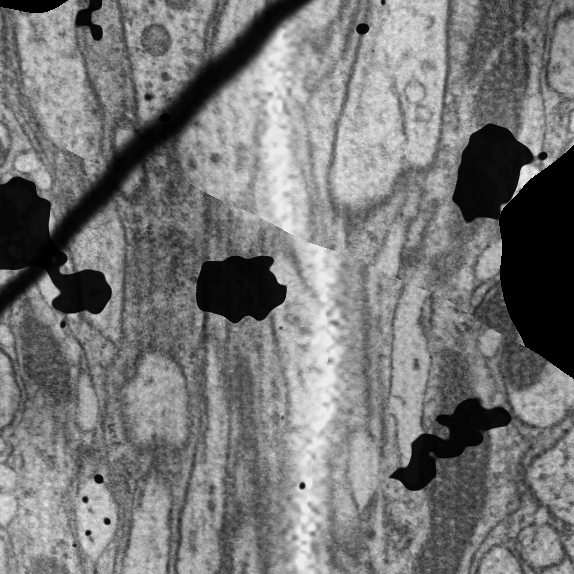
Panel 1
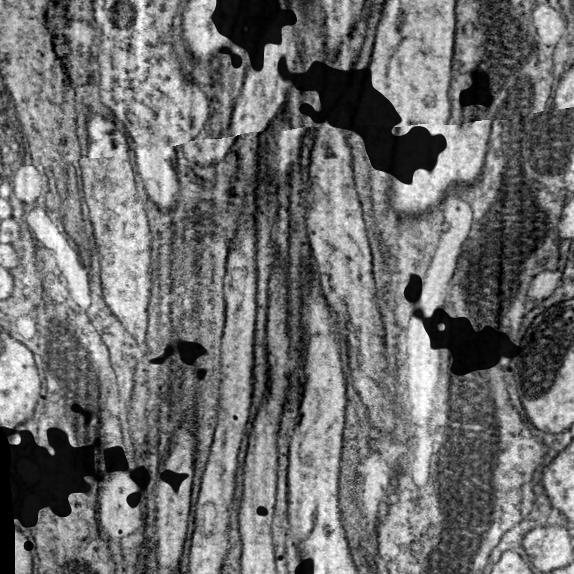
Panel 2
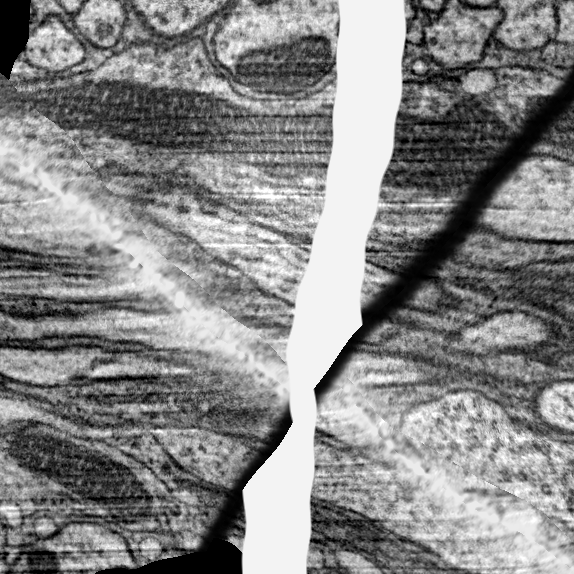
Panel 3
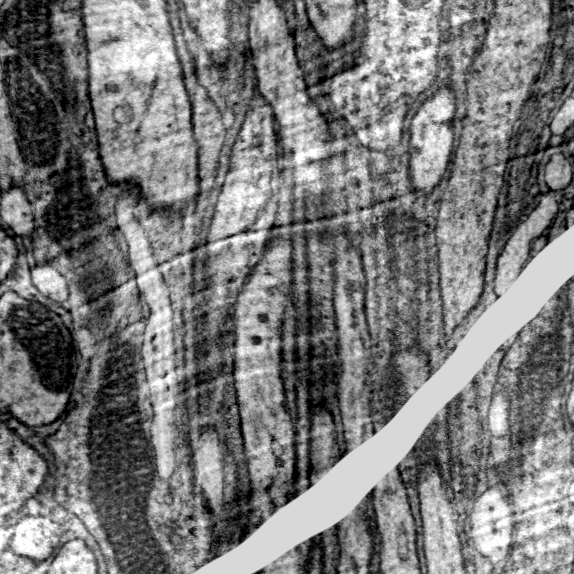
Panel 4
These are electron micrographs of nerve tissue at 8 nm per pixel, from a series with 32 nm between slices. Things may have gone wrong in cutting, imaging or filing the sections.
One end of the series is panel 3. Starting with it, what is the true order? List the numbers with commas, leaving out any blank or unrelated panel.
3, 2, 4, 1

